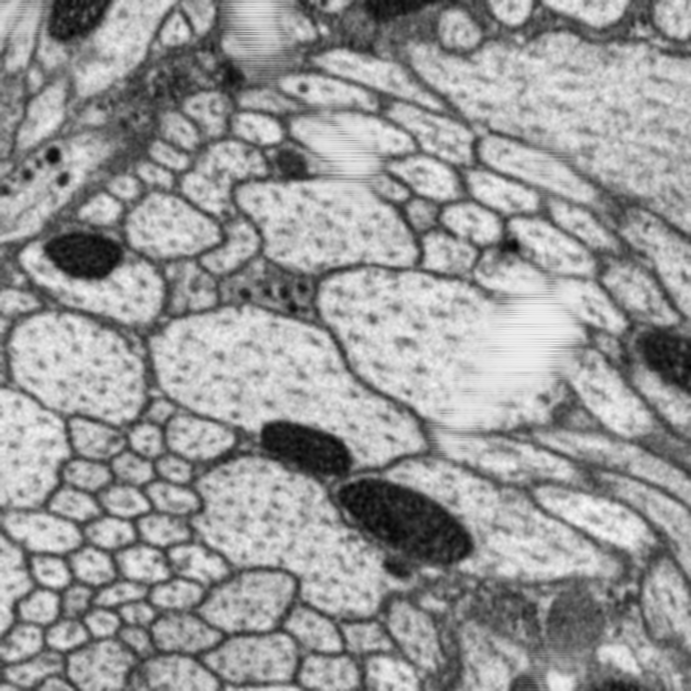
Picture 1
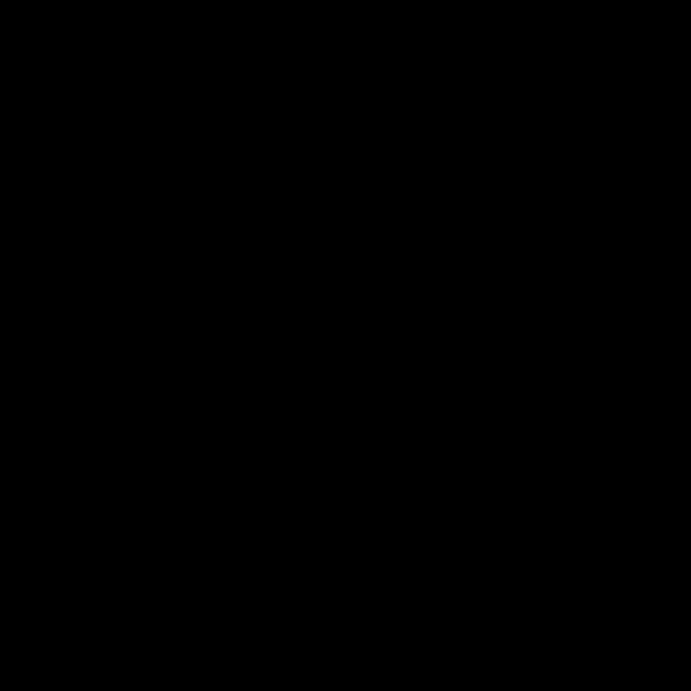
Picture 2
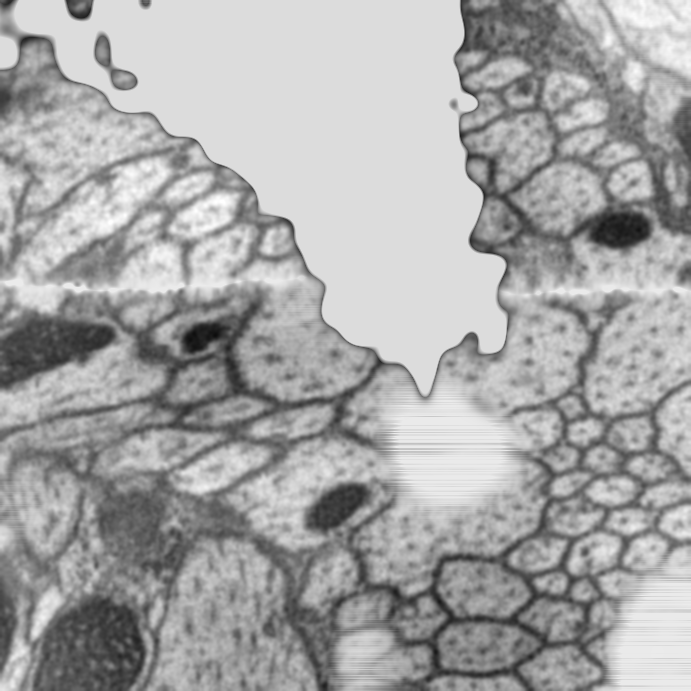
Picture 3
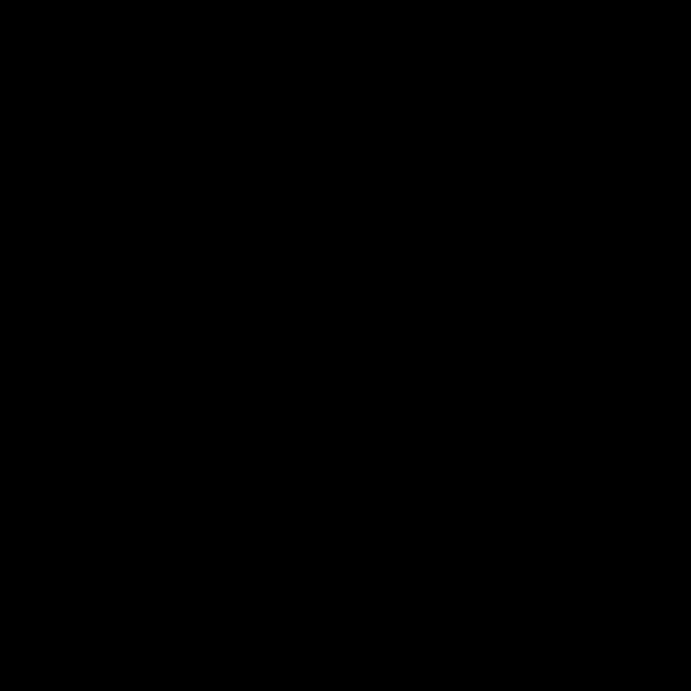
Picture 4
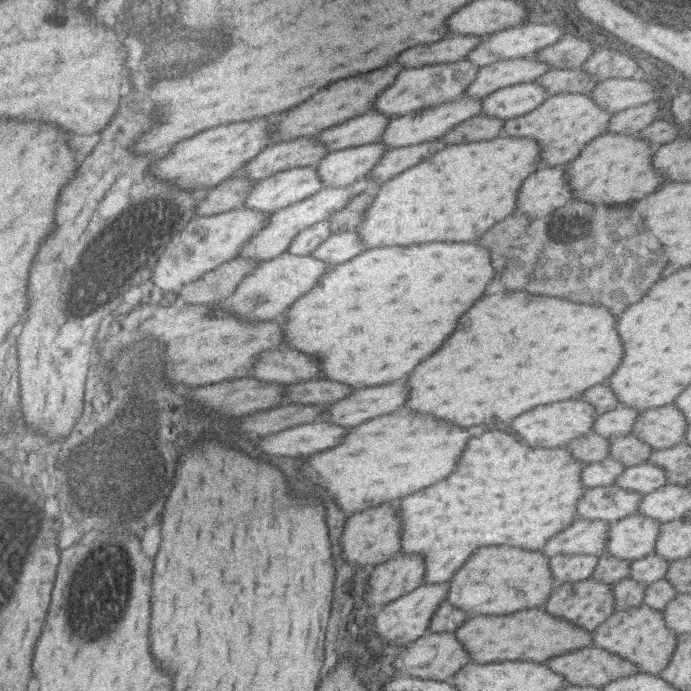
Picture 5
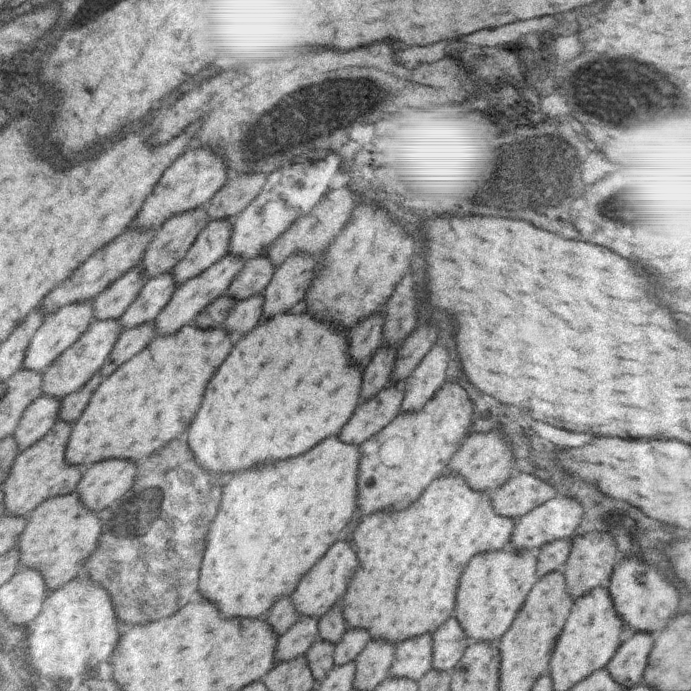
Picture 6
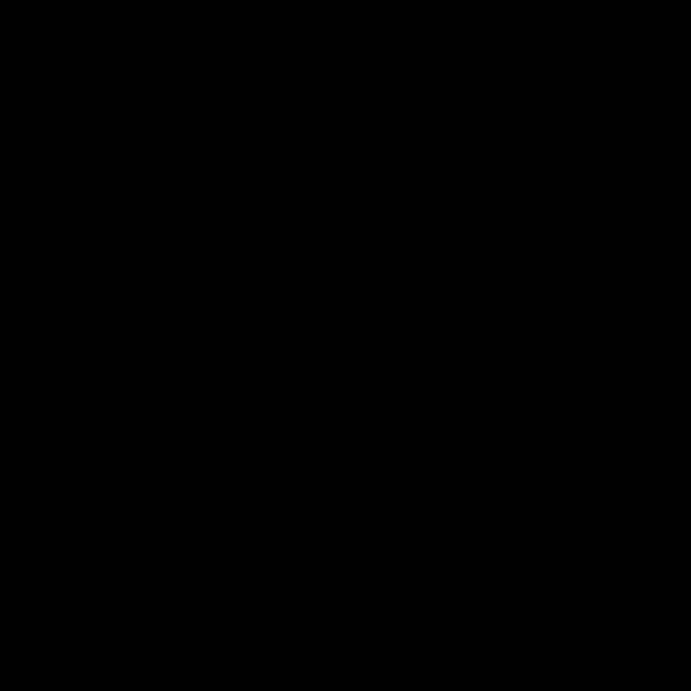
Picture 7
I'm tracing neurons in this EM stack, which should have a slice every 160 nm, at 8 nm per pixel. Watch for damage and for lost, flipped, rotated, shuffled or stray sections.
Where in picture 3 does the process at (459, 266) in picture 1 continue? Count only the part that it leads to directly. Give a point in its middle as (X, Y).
(278, 239)

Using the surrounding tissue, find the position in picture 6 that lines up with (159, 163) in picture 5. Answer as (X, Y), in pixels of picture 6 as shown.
(249, 103)

